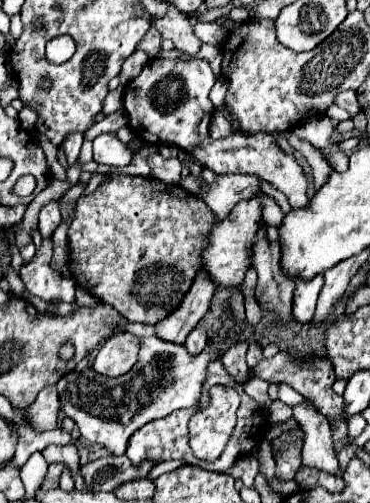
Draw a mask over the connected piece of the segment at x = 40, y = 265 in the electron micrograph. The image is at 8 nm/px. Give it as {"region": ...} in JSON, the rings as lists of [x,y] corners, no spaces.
{"region":[[[45,237],[33,261],[21,267],[21,279],[25,281],[27,291],[31,295],[41,297],[43,301],[61,299],[65,303],[73,303],[75,281],[61,277],[61,273],[51,267],[51,259],[53,259],[53,241],[51,237]]]}

